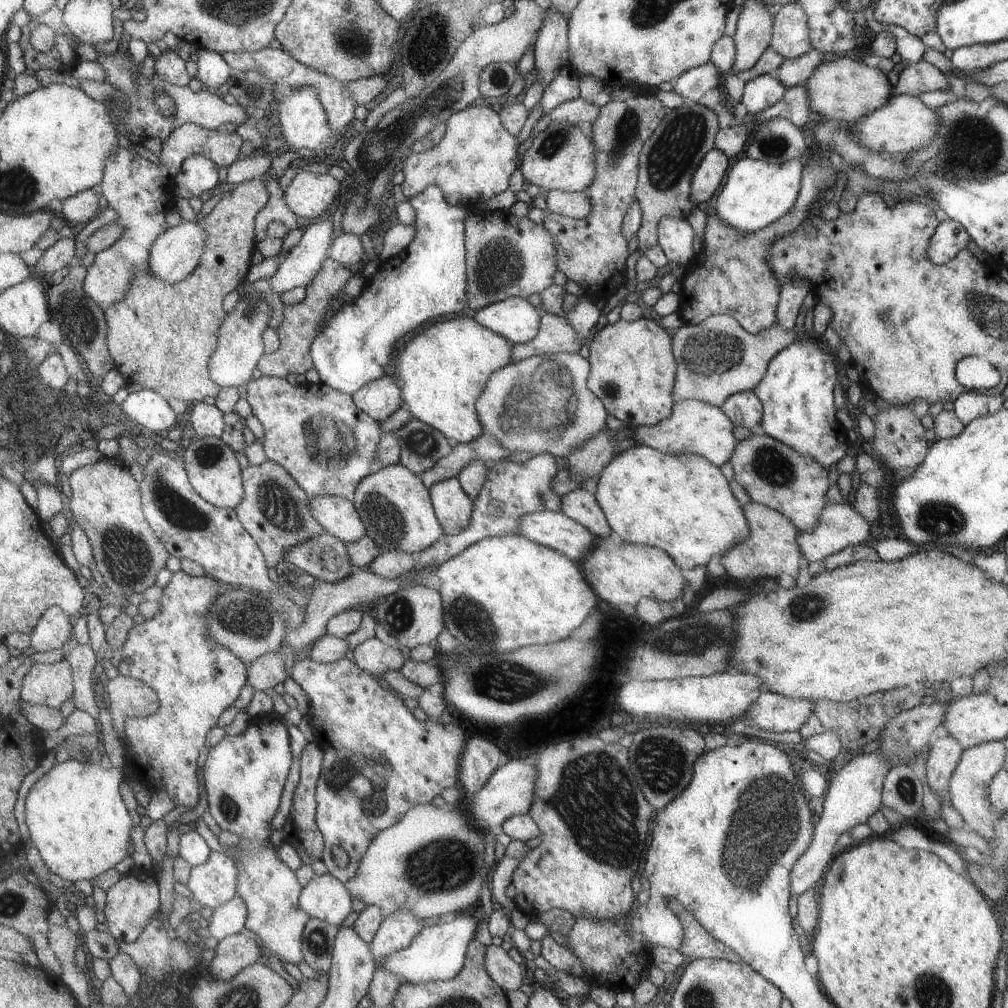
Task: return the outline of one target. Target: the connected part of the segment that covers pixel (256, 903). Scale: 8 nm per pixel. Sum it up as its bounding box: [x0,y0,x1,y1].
[203,716,311,966]

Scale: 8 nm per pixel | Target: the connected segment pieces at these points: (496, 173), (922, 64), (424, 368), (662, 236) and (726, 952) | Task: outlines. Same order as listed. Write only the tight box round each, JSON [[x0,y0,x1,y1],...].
[[399,106,519,210],[895,60,949,96],[395,318,515,444],[657,216,693,268],[679,910,739,964]]

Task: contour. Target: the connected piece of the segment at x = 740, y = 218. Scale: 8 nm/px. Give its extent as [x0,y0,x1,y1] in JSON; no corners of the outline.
[715,158,803,236]

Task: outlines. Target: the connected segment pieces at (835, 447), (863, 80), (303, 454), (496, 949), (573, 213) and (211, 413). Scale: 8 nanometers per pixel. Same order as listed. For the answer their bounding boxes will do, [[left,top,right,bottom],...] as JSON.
[[753,338,849,468],[803,56,891,126],[247,376,385,502],[485,946,531,992],[547,190,589,220],[187,402,225,438]]

